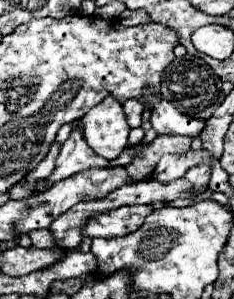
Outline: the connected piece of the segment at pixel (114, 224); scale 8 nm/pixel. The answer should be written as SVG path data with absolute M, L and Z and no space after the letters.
M131 205L119 207L107 213L99 213L87 219L83 227L85 237L123 237L137 231L145 217L151 213L151 205Z

